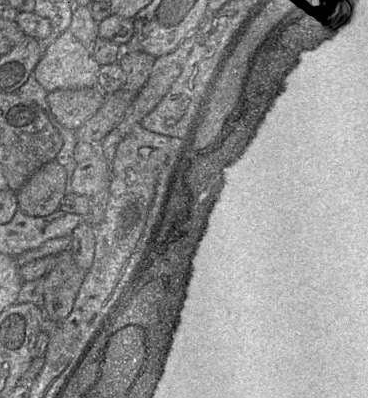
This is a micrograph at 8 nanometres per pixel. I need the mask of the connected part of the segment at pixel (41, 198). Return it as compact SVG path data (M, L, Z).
M55 159L43 164L16 192L18 209L33 217L59 210L65 197L66 171Z

